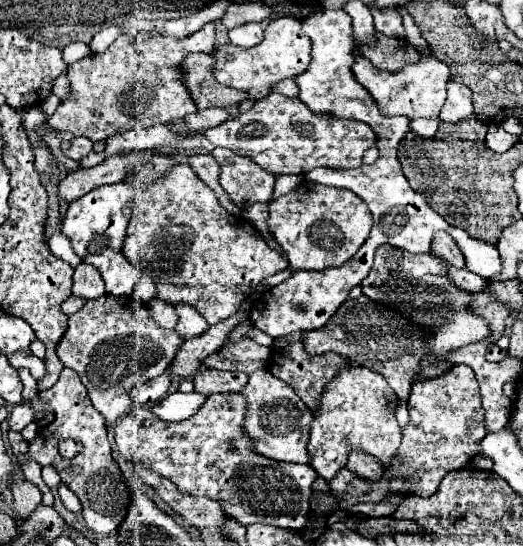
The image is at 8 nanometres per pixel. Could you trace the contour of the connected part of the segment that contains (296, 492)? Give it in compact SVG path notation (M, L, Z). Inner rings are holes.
M212 394L192 418L182 422L164 422L150 408L134 408L116 424L116 444L126 460L170 478L184 494L218 500L224 514L244 526L272 524L302 530L310 510L310 486L318 474L308 464L274 462L254 454L250 438L242 434L244 416L242 394Z

